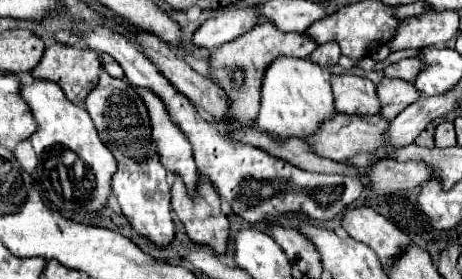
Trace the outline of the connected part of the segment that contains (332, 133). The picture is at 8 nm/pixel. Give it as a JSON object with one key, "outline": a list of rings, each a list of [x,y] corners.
{"outline":[[[336,113],[334,119],[326,121],[320,127],[320,131],[308,137],[306,141],[314,147],[314,151],[320,151],[320,155],[338,163],[346,163],[358,153],[376,153],[384,145],[384,133],[388,131],[388,125],[390,121],[384,117],[356,117],[356,115]]]}

